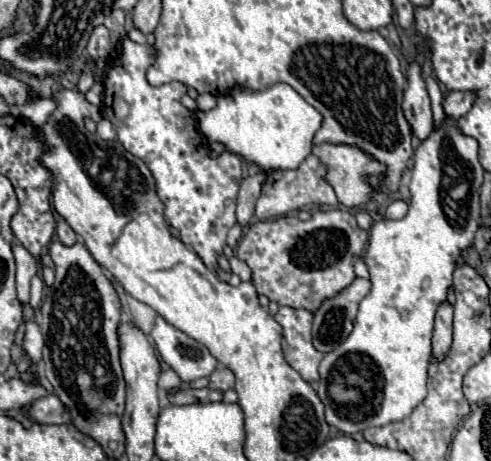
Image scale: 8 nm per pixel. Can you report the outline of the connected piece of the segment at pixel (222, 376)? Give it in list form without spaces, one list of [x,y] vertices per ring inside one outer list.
[[[218,366],[212,374],[210,374],[210,384],[208,388],[218,390],[218,392],[226,392],[230,388],[234,388],[234,374],[226,368],[226,366]]]

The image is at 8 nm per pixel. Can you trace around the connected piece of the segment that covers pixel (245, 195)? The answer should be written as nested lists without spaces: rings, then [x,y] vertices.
[[[260,172],[256,176],[248,176],[242,180],[240,184],[240,194],[238,194],[238,208],[236,208],[236,216],[238,222],[242,226],[246,226],[246,222],[250,222],[250,218],[254,216],[254,204],[260,198],[260,190],[264,186],[264,178],[266,174]]]

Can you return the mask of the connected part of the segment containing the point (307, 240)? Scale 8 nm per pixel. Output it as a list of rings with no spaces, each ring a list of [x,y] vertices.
[[[328,210],[316,212],[310,220],[302,222],[296,216],[280,216],[276,220],[264,220],[252,224],[240,238],[236,256],[244,260],[252,270],[252,284],[258,294],[268,296],[272,302],[290,308],[304,308],[316,312],[324,298],[332,298],[332,294],[340,294],[340,290],[348,288],[354,280],[354,258],[360,258],[368,242],[368,232],[356,224],[356,218],[344,210]]]

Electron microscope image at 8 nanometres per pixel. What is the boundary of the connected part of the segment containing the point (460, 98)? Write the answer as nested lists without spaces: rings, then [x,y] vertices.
[[[450,92],[442,102],[444,112],[448,116],[456,118],[456,120],[460,116],[464,116],[472,108],[472,104],[474,104],[474,94],[472,92]]]

